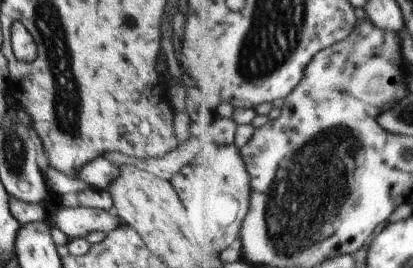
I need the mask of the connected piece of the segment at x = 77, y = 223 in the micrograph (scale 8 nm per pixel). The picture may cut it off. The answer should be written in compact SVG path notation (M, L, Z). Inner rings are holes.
M61 205L56 211L53 226L62 230L68 241L85 237L92 231L108 234L124 225L121 218L118 215L113 215L110 211L80 206L71 208Z

